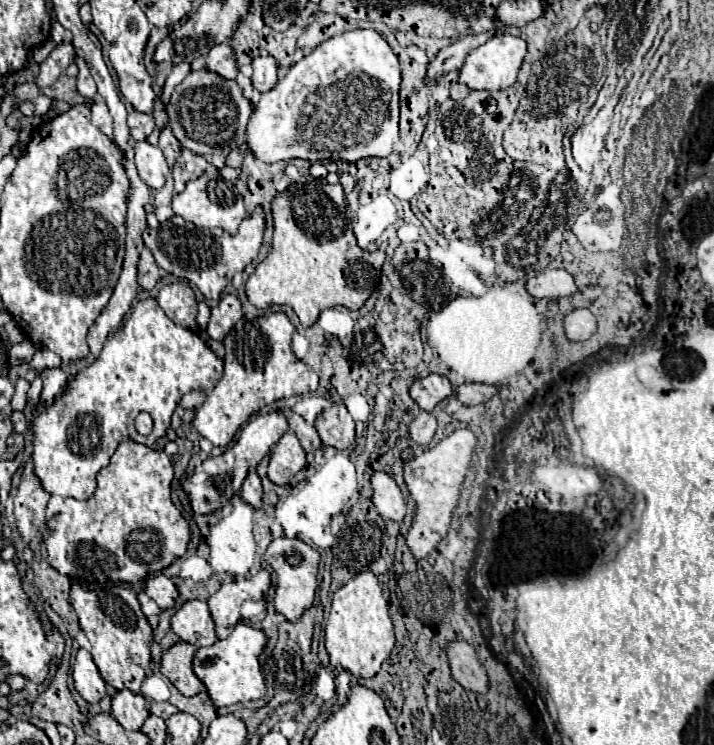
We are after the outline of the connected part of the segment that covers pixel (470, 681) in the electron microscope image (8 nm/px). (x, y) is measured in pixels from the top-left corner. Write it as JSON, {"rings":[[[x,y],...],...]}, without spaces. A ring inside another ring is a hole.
{"rings":[[[451,642],[447,646],[447,656],[451,662],[453,678],[465,690],[473,690],[473,692],[489,690],[489,678],[487,678],[485,666],[477,658],[475,646],[471,646],[469,642]]]}

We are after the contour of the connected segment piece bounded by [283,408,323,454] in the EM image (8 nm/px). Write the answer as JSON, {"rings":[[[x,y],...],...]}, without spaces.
{"rings":[[[285,408],[285,410],[283,410],[283,414],[287,416],[289,426],[291,426],[291,432],[295,432],[295,434],[297,434],[297,438],[299,438],[301,446],[305,448],[305,452],[311,452],[311,454],[313,454],[315,450],[323,448],[321,438],[319,438],[319,434],[317,434],[317,430],[315,430],[315,426],[313,426],[313,424],[307,424],[299,414],[291,412],[289,408]]]}

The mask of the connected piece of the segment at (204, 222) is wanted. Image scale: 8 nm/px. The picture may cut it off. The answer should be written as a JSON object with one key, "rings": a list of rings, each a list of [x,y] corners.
{"rings":[[[209,166],[203,176],[191,180],[185,192],[173,196],[173,212],[177,216],[183,216],[187,222],[193,222],[199,228],[223,228],[227,234],[235,234],[241,220],[247,216],[243,198],[235,194],[233,184],[227,182],[215,166]]]}

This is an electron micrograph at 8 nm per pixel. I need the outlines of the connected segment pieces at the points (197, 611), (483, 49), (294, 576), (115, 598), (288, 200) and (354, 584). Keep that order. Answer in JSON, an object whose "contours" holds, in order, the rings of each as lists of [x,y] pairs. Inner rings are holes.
{"contours":[[[[189,600],[185,602],[175,616],[171,618],[173,632],[183,640],[197,648],[215,644],[215,622],[203,600]]],[[[499,34],[499,36],[491,38],[487,44],[475,48],[467,56],[467,60],[461,68],[461,74],[459,74],[459,82],[467,84],[471,90],[491,90],[491,92],[493,90],[505,90],[515,82],[525,54],[527,54],[527,42],[525,40],[511,36],[511,34]]],[[[281,536],[269,544],[269,548],[265,552],[265,560],[273,566],[273,570],[277,574],[277,590],[275,590],[277,612],[281,612],[287,620],[297,622],[301,618],[301,614],[313,606],[313,600],[315,600],[319,552],[297,538],[289,540],[287,536]]],[[[79,584],[71,586],[69,600],[79,616],[81,630],[91,642],[91,656],[99,668],[101,678],[115,690],[139,692],[141,682],[151,672],[151,644],[153,630],[141,612],[137,594],[125,586],[109,590],[85,590]]],[[[313,180],[305,184],[305,192],[303,192],[303,184],[291,184],[285,192],[277,194],[277,198],[271,204],[271,212],[275,224],[273,248],[269,256],[255,268],[255,272],[249,276],[245,284],[249,302],[257,308],[269,308],[275,304],[291,306],[299,316],[303,328],[313,326],[321,310],[325,308],[345,306],[349,310],[359,310],[379,284],[385,254],[365,252],[357,246],[355,234],[345,218],[345,194],[341,184],[327,184],[323,180]]],[[[371,570],[359,572],[333,596],[333,606],[325,626],[325,646],[333,666],[349,670],[357,678],[373,678],[395,646],[393,622],[387,612],[377,576]]]]}

